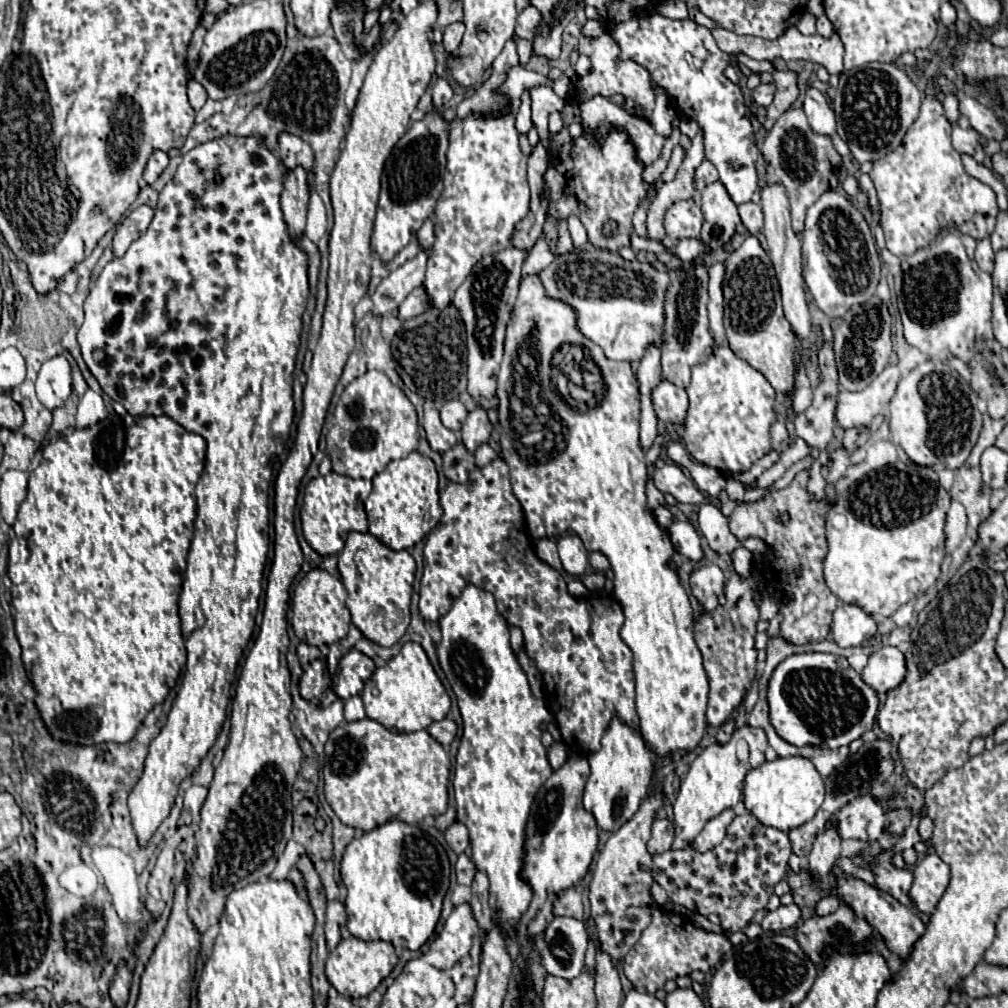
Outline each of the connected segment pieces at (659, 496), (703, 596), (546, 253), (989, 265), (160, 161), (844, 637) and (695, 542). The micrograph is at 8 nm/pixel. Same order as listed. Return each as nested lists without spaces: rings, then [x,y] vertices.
[[[652,480],[648,482],[648,488],[646,488],[648,492],[648,502],[646,502],[646,508],[648,508],[648,512],[652,512],[654,508],[658,508],[658,506],[664,506],[664,494],[652,484]]]
[[[702,564],[690,576],[692,594],[700,600],[706,612],[718,606],[718,596],[724,590],[724,574],[716,564]]]
[[[540,236],[540,240],[534,244],[534,248],[532,248],[532,252],[530,252],[530,256],[528,256],[526,264],[524,264],[522,276],[524,276],[524,274],[534,274],[534,272],[544,270],[554,258],[556,258],[556,256],[554,256],[554,252],[550,250],[548,240],[546,240],[544,236]]]
[[[978,240],[976,247],[976,264],[984,270],[984,272],[992,272],[994,268],[994,250],[990,246],[990,240]]]
[[[154,152],[146,164],[146,170],[144,170],[144,180],[146,184],[154,184],[158,180],[158,176],[166,170],[168,166],[168,154],[166,152]]]
[[[840,604],[834,612],[832,640],[842,646],[862,646],[876,634],[876,620],[854,604]]]
[[[674,520],[672,526],[668,528],[674,550],[680,552],[682,556],[690,558],[690,560],[700,560],[702,558],[702,548],[700,548],[700,536],[694,530],[694,526],[690,522],[678,522]]]

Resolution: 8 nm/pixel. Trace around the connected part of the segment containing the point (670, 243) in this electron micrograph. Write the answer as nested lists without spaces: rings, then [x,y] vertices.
[[[694,198],[674,202],[664,214],[664,228],[666,236],[662,244],[672,250],[684,238],[698,238],[702,230],[702,210],[694,202]]]

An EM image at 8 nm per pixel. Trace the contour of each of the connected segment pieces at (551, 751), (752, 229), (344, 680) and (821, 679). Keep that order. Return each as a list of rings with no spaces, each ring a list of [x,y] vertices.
[[[554,742],[550,748],[548,748],[548,762],[554,770],[558,770],[568,758],[568,748],[564,742]]]
[[[746,202],[746,204],[738,206],[738,212],[740,212],[742,224],[748,228],[748,232],[752,236],[760,234],[760,230],[762,230],[762,208],[754,202]]]
[[[350,650],[340,660],[338,670],[332,690],[338,698],[347,700],[352,696],[358,696],[364,690],[364,684],[370,680],[376,666],[366,654]]]
[[[804,652],[778,664],[768,684],[770,722],[792,746],[840,748],[872,730],[880,700],[844,656]]]

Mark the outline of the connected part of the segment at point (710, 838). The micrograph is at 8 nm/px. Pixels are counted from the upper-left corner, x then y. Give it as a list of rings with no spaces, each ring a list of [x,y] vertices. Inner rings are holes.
[[[726,808],[722,814],[718,814],[716,818],[712,818],[712,820],[704,826],[704,830],[694,838],[692,846],[694,846],[696,850],[700,850],[700,852],[706,852],[706,850],[714,848],[716,844],[720,844],[722,838],[726,836],[726,828],[728,828],[730,822],[734,820],[734,816],[736,816],[734,810],[732,810],[732,808]]]

